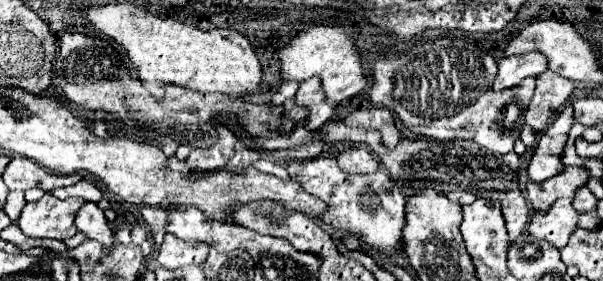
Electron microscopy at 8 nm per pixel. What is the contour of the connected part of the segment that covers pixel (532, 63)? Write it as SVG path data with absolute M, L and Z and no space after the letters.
M529 52L521 56L507 56L499 60L499 72L495 76L495 88L513 88L527 76L537 76L547 70L547 58L539 52Z

